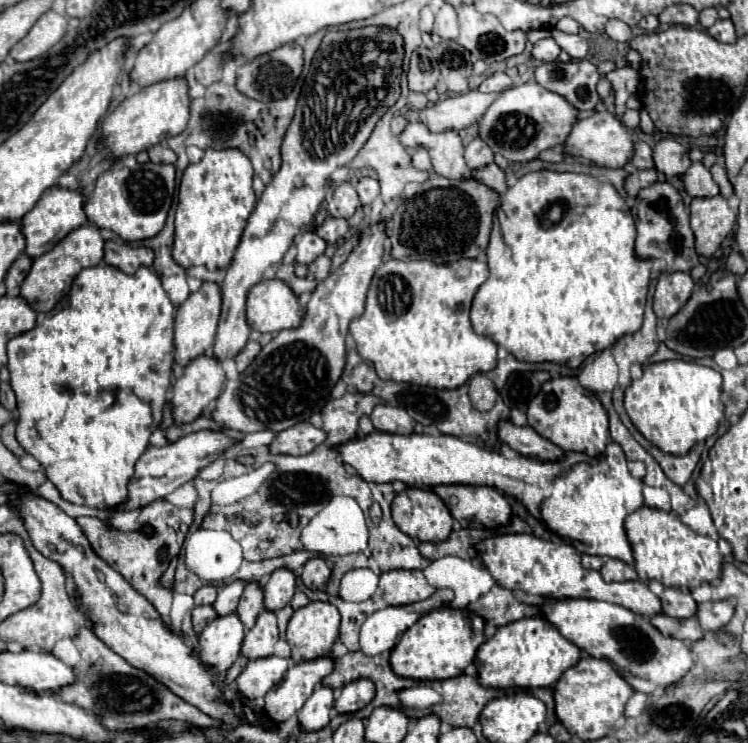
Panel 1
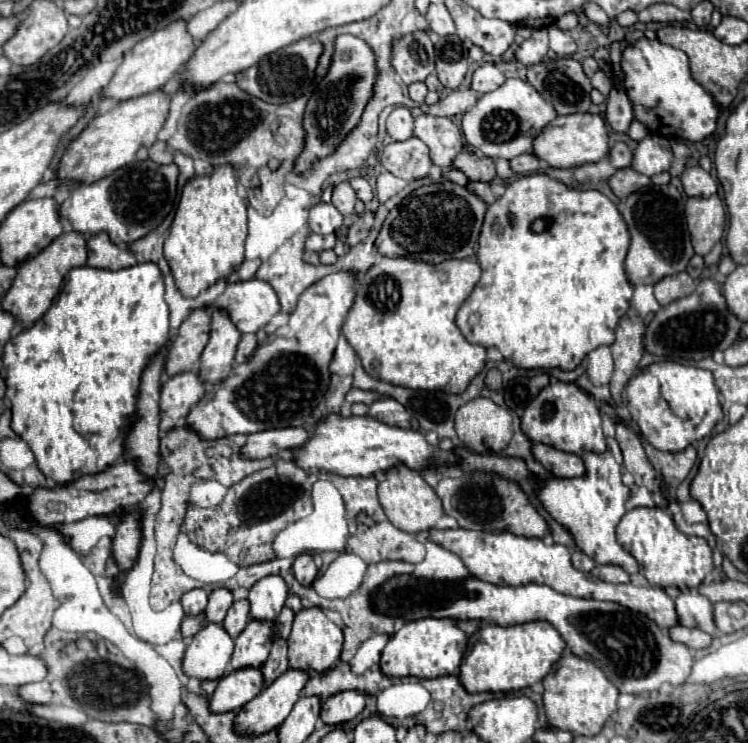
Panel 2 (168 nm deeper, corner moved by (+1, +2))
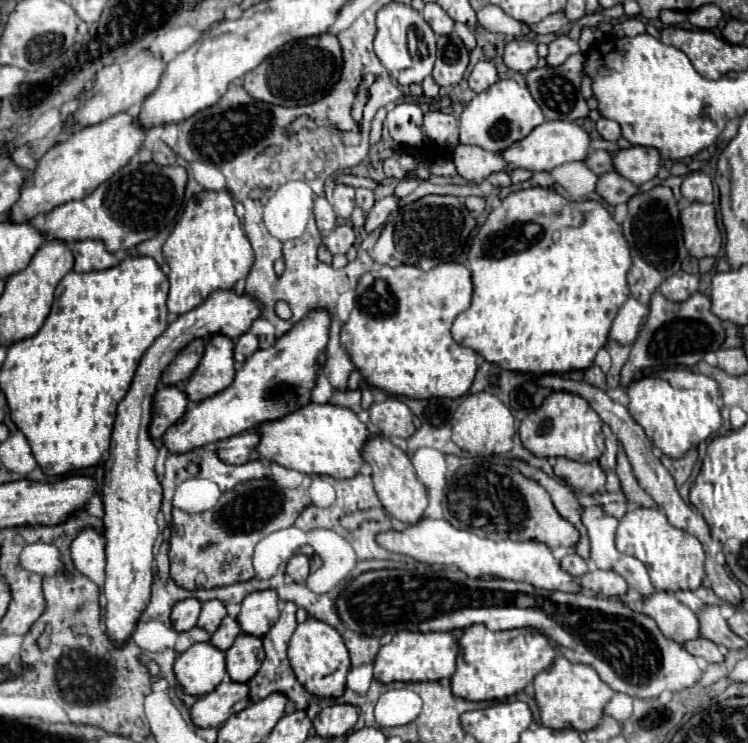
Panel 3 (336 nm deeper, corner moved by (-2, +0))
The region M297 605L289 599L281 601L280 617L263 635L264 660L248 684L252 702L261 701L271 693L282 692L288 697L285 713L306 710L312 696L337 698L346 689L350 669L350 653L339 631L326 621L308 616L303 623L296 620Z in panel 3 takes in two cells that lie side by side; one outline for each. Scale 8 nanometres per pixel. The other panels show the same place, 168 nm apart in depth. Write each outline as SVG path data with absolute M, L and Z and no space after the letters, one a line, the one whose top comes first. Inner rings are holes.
M289 599L281 601L280 617L276 623L271 626L269 632L263 635L264 660L260 666L259 671L252 677L248 684L250 688L250 697L252 702L261 701L271 693L282 692L288 697L288 703L285 707L285 713L291 713L298 710L306 710L310 704L312 696L293 674L293 669L288 659L288 645L289 641L297 627L296 613L298 611L297 605L290 602Z
M308 616L303 623L297 624L288 645L288 659L293 669L295 678L309 693L316 698L337 698L346 689L346 678L350 669L350 653L340 637L339 631L328 625L326 621L316 620L315 617Z

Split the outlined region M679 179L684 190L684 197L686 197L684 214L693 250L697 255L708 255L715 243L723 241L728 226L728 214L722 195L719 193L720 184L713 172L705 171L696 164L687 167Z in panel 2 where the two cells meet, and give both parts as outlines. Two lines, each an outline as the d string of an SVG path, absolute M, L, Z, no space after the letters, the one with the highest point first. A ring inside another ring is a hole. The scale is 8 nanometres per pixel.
M699 165L687 167L679 177L684 197L707 198L719 193L720 184L711 171L705 171Z
M722 195L686 198L684 214L695 254L708 255L715 243L723 241L728 226Z

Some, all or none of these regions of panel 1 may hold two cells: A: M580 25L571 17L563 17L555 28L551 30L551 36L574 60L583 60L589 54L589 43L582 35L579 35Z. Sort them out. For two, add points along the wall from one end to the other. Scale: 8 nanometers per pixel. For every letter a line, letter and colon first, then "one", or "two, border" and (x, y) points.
A: two, border (553, 28), (567, 33), (578, 34)

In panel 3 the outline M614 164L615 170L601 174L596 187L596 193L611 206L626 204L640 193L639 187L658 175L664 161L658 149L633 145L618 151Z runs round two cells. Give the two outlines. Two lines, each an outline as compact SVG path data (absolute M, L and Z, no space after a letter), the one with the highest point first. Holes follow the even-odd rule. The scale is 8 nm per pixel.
M633 145L629 149L620 149L614 155L614 164L614 171L619 175L642 186L658 175L664 161L658 149Z
M616 171L601 174L597 182L596 193L603 198L605 203L617 206L628 203L631 197L641 192L640 185L628 181Z

